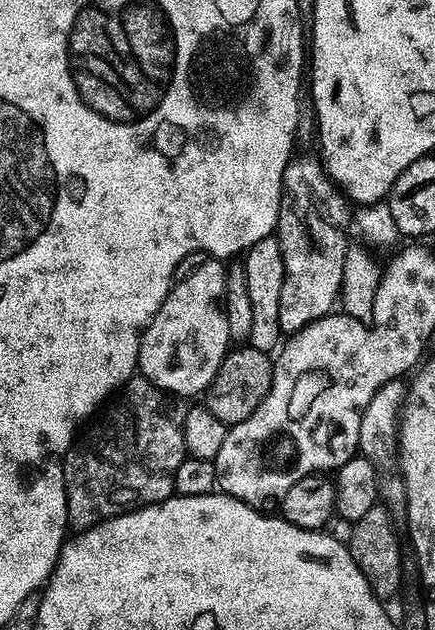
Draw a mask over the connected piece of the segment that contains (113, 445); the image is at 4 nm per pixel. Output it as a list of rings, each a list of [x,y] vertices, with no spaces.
[[[134,376],[120,391],[117,406],[109,410],[109,415],[98,426],[93,426],[85,435],[70,446],[63,459],[65,468],[65,500],[69,503],[69,522],[84,532],[98,522],[115,518],[130,510],[143,506],[155,506],[167,498],[174,497],[173,477],[179,464],[187,457],[185,449],[186,403],[180,397],[161,390],[144,376]]]

